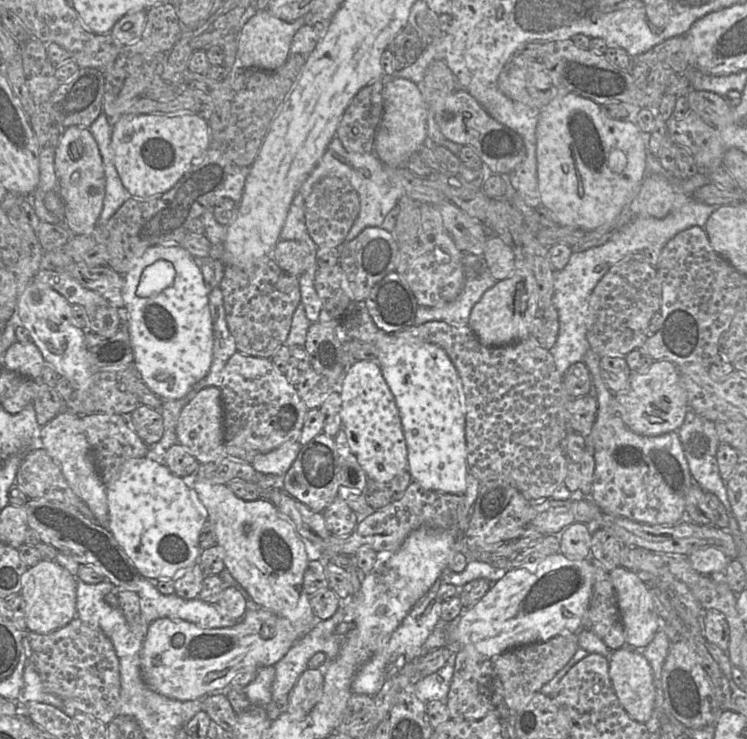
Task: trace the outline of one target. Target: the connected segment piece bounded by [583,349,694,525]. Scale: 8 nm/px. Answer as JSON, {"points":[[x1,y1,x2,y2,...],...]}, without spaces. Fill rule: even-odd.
{"points":[[591,349,585,354,586,364,592,380,592,394,598,403,594,426,588,436,595,460,594,478,590,499,603,513,620,516,640,524,673,525,686,517,686,497,693,483,688,463,677,432,659,436,641,436,626,427,618,413,615,394,605,385,600,368,600,356]]}

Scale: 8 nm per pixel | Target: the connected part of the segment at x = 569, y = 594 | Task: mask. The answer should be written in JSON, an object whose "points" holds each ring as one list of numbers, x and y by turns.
{"points":[[562,553,547,556,532,567,502,571,487,593,472,607,464,609,451,624,451,649,465,647,489,659,517,646,545,642,563,633,578,633,592,596,595,567,590,559,573,560]]}

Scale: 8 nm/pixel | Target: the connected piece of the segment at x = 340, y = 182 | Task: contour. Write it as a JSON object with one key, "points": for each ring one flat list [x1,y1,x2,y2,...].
{"points":[[325,177,318,181,305,203,305,222,309,235,317,246,338,247,346,241,346,236,358,217,360,198,351,184,343,178]]}

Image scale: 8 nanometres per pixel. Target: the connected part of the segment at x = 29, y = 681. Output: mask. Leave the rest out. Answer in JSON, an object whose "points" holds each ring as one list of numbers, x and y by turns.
{"points":[[30,659,23,674,23,686,17,703,26,705,29,702,41,702,61,709,69,717,73,717,78,711,64,706,62,699,54,694,47,693,42,685,39,674,36,671,33,660]]}

